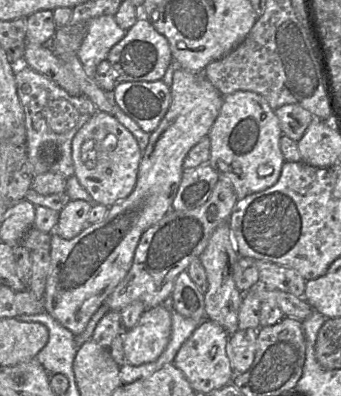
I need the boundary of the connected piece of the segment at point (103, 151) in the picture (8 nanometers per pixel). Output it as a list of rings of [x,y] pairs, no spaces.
[[[96,111],[77,131],[71,148],[74,176],[96,204],[110,207],[133,191],[142,152],[134,136],[111,113]]]

